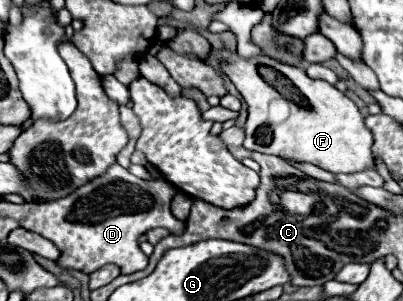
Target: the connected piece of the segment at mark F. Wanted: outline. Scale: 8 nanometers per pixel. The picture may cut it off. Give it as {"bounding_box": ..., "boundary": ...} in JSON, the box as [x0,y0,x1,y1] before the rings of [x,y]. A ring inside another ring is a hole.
{"bounding_box":[220,52,374,174],"boundary":[[[222,52],[220,62],[222,62],[222,70],[228,74],[228,78],[234,82],[234,86],[238,88],[238,92],[244,96],[244,100],[248,104],[248,128],[244,126],[244,130],[246,130],[244,146],[248,150],[256,150],[262,154],[274,154],[280,158],[290,158],[290,160],[300,160],[300,162],[312,162],[332,174],[342,174],[342,172],[352,174],[352,172],[362,172],[366,168],[374,168],[374,158],[372,158],[374,136],[372,136],[372,132],[368,132],[368,128],[364,124],[364,116],[360,114],[358,106],[346,94],[342,94],[336,86],[332,86],[328,82],[312,80],[310,76],[306,76],[306,72],[302,68],[296,68],[290,64],[280,64],[268,56],[256,56],[252,60],[244,60],[238,54]],[[258,66],[272,66],[274,70],[284,74],[298,88],[298,92],[302,94],[302,98],[306,100],[308,106],[302,108],[296,102],[284,98],[278,90],[274,90],[258,74]]]}

